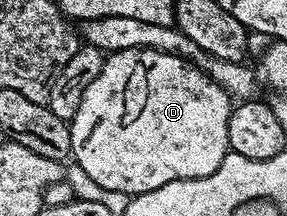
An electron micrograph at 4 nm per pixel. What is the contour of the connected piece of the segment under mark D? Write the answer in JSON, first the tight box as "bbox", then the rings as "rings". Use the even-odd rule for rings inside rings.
{"bbox":[69,47,232,197],"rings":[[[137,47],[136,49],[124,49],[123,51],[111,51],[103,58],[100,77],[88,85],[84,93],[84,101],[80,101],[80,109],[76,109],[76,117],[69,120],[70,136],[72,137],[72,159],[77,167],[84,169],[96,185],[104,185],[104,189],[116,189],[120,193],[131,197],[143,195],[152,189],[160,189],[177,179],[199,179],[216,173],[220,161],[229,155],[230,149],[230,112],[232,100],[224,89],[216,81],[209,79],[199,67],[188,62],[187,59],[176,57],[172,53],[164,53],[148,47]]]}

